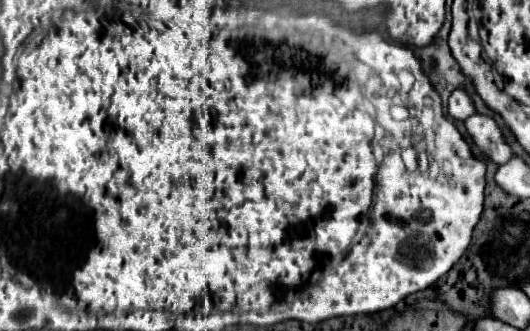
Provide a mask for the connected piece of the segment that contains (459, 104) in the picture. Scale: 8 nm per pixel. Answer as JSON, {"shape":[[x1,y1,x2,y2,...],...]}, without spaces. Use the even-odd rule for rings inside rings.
{"shape":[[456,87,456,91,452,91,452,95,448,99,448,113,454,119,460,119,460,121,464,121,472,113,476,113,474,101,472,101,470,93,464,87]]}

